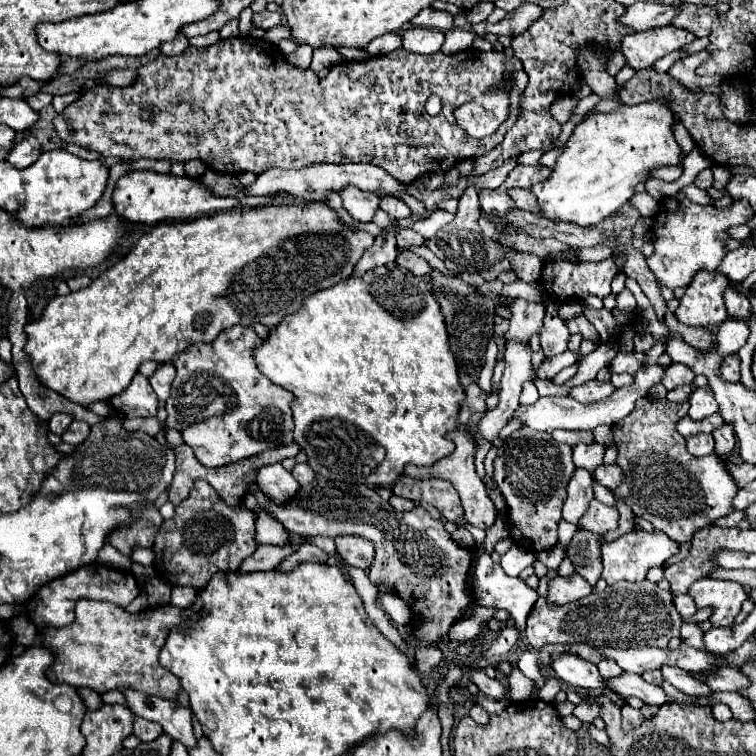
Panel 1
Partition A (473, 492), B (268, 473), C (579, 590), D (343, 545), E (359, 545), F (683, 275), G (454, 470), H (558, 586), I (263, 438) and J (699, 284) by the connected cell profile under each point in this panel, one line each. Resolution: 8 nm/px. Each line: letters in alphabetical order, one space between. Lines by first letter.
A G
B
C H
D E
F
I
J

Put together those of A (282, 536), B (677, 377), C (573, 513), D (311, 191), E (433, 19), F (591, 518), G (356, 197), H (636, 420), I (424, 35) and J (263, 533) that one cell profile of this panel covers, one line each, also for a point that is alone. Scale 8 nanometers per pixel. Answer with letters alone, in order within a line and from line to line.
A J
B
C
D
E
F
G
H
I

